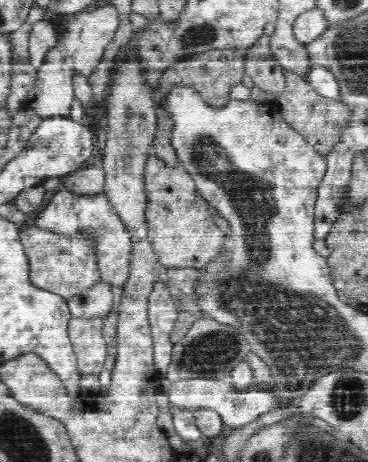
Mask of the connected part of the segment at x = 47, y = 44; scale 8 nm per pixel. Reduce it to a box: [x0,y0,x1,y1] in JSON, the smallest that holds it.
[28,19,59,68]

